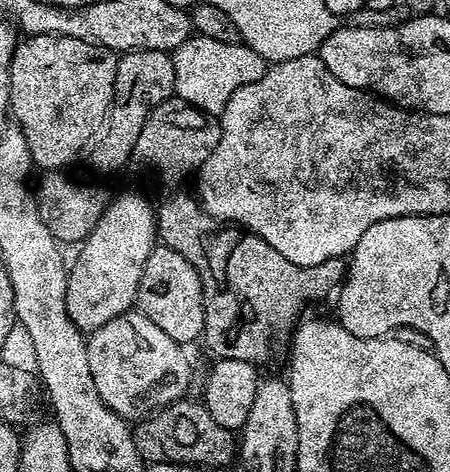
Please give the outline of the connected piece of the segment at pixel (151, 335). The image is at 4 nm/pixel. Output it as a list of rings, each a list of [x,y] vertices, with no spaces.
[[[140,310],[119,314],[87,336],[87,362],[91,362],[95,390],[99,390],[99,398],[103,398],[115,414],[130,422],[140,421],[188,393],[185,391],[193,372],[185,352],[188,351],[167,338],[167,334]]]

